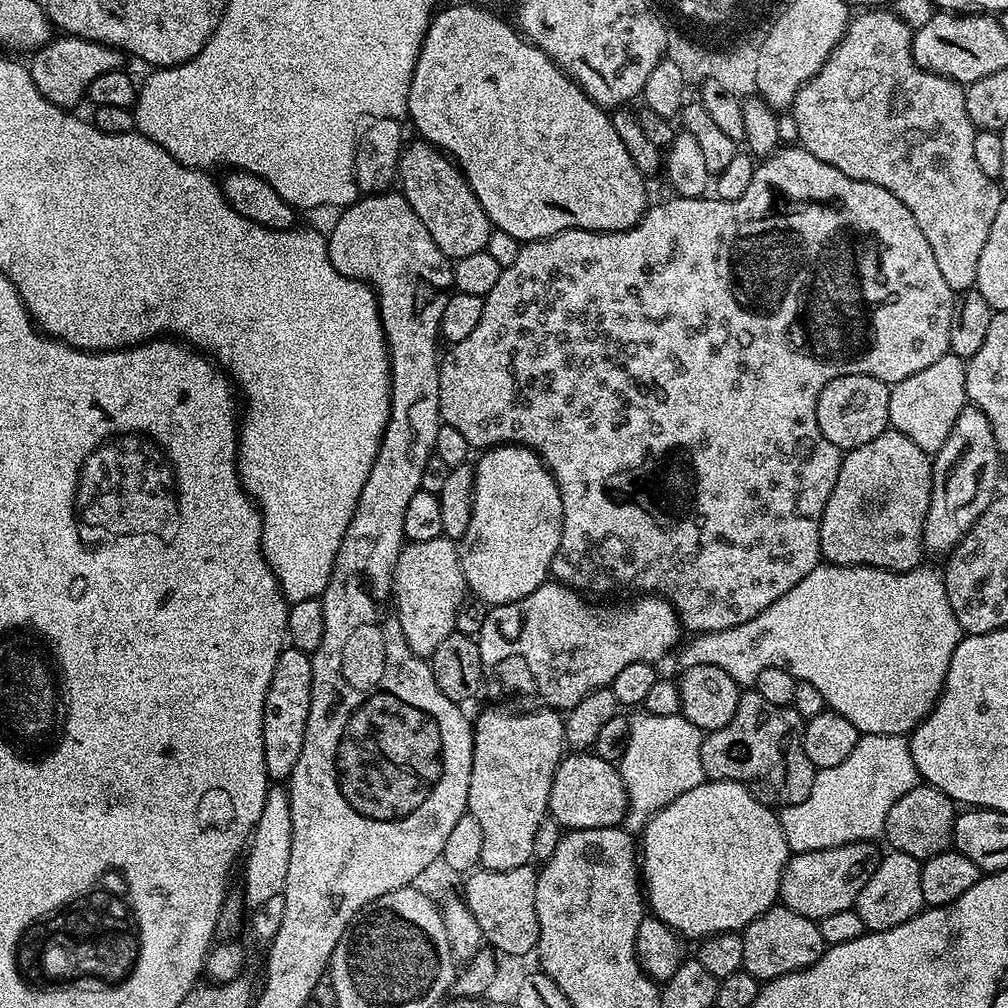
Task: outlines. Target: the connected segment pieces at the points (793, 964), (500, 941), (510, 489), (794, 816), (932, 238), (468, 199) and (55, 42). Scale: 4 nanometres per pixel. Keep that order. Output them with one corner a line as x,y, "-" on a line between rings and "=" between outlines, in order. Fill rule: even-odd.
773,906
767,908
758,918
754,918
754,922
750,922
742,930
743,971
761,982
776,980
779,976
800,972
818,962
825,947
822,930
817,921
789,908
=
531,863
514,866
514,870
476,870
467,877
462,899
474,914
484,940
497,953
524,956
535,953
538,942
538,910
534,906
537,869
-
490,942
490,943
489,943
=
500,444
497,448
487,449
480,461
475,461
476,481
474,482
474,506
470,514
470,527
466,534
458,541
460,549
460,565
467,591
477,600
483,600
489,606
509,604
526,598
526,594
534,594
538,586
542,586
549,579
552,571
552,559
560,545
562,538
562,498
558,494
558,486
552,477
552,471
540,461
539,456
531,448
523,448
521,444
=
890,734
861,735
846,762
821,768
815,775
808,793
797,804
788,804
778,812
782,834
792,854
830,850
834,846
863,840
872,842
883,837
890,806
894,806
902,794
910,794
920,780
908,740
=
892,10
887,12
864,12
861,16
853,15
848,21
848,29
838,46
830,54
830,58
818,70
814,78
810,78
798,90
796,100
792,103
790,115
796,123
796,136
799,147
804,148
814,158
826,162
826,166
834,166
834,170
842,170
855,180
870,182
874,186
882,186
882,190
890,190
910,214
914,214
914,222
922,229
922,235
926,242
930,242
930,250
934,250
934,258
938,261
938,271
942,274
946,286
950,286
953,294
970,292
975,289
978,278
978,258
982,258
982,246
986,246
986,238
990,238
990,226
994,226
994,214
998,214
998,206
1002,199
1001,185
997,181
986,178
978,167
978,161
974,159
974,138
978,129
970,122
970,114
966,114
966,98
964,88
955,80
948,80
933,72
922,70
912,58
912,33
913,29
908,27
902,17
896,15
=
427,142
415,143
409,143
400,154
398,188
406,202
414,206
414,214
418,214
422,226
430,230
430,238
434,238
438,250
442,250
449,261
485,251
494,229
474,190
470,190
459,168
440,149
=
60,34
53,38
44,48
37,48
31,53
32,64
27,65
32,75
34,86
50,102
60,108
71,109
81,99
85,99
90,82
98,74
114,72
125,67
125,53
119,48
110,48
107,44
97,44
94,40
84,40
81,36

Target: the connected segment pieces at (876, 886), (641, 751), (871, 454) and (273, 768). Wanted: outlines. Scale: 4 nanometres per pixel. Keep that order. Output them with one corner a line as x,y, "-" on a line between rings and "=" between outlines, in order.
892,850
881,855
878,870
874,870
874,874
870,874
870,882
866,882
866,886
862,886
854,905
856,913
862,918
868,932
881,932
890,930
894,926
902,926
902,922
906,922
924,911
926,905
922,898
920,865
921,861
905,852
=
645,711
639,715
631,717
626,754
618,762
628,795
628,813
622,827
633,834
643,833
650,817
674,802
678,794
686,794
686,790
694,790
694,786
706,780
700,749
705,733
694,722
682,715
659,716
=
889,430
878,434
866,446
849,448
843,453
838,470
838,482
830,490
826,510
820,523
820,555
830,564
861,564
885,568
891,572
908,572
921,567
924,547
924,523
932,493
932,462
906,434
=
286,646
280,651
278,666
274,666
274,678
266,690
262,742
266,754
266,770
272,782
287,781
288,775
302,754
302,738
306,730
306,718
310,714
310,690
312,689
312,658
309,653

